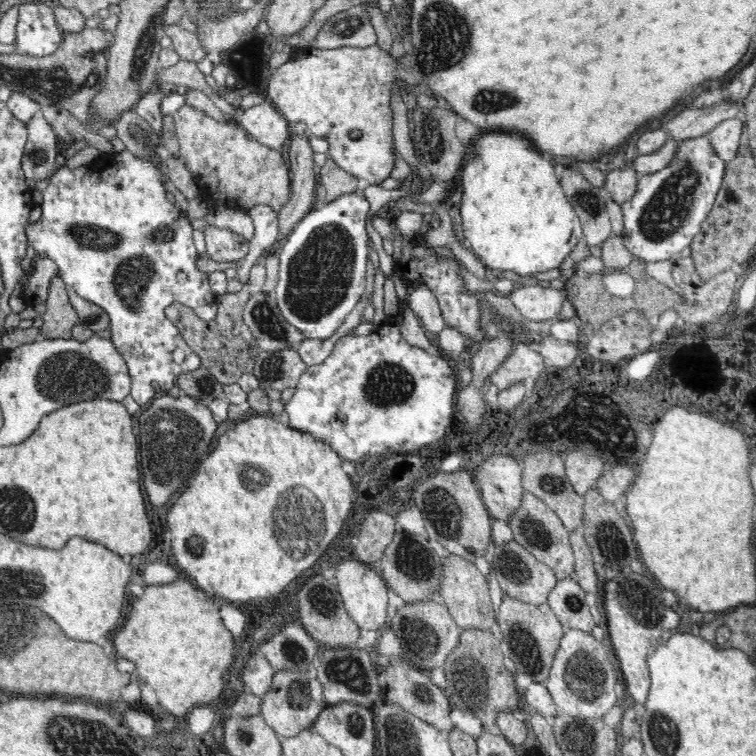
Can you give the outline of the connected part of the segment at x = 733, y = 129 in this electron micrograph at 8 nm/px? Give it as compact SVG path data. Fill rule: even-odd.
M730 118L730 120L724 120L724 122L714 126L708 133L714 153L722 161L730 162L730 160L734 160L745 128L745 122L737 118Z

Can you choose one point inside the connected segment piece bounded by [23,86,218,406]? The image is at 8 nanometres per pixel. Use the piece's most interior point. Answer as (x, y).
(108, 227)

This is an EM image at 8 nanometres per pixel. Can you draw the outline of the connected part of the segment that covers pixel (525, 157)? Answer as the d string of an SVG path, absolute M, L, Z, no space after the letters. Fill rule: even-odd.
M484 128L492 129L492 132L480 132L478 140L474 142L474 158L468 158L464 168L462 168L462 176L460 176L460 184L462 184L462 206L460 206L459 216L462 224L462 230L464 231L464 237L470 242L470 248L472 248L473 254L482 261L486 268L490 270L496 270L496 274L502 271L516 272L522 278L529 278L532 274L541 271L554 270L560 266L560 262L569 255L569 253L575 248L578 242L583 238L583 230L578 215L574 210L574 207L570 204L570 201L565 195L564 189L561 187L560 181L556 177L556 170L554 166L540 154L536 152L534 144L530 142L529 137L522 136L516 131L506 131L505 128Z

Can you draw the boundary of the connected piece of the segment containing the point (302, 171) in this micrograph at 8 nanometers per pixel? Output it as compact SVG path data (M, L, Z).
M290 129L290 166L291 186L289 201L278 214L280 223L279 238L286 242L294 232L295 224L302 220L311 210L315 200L315 186L318 173L313 162L313 151L306 136L298 136Z

